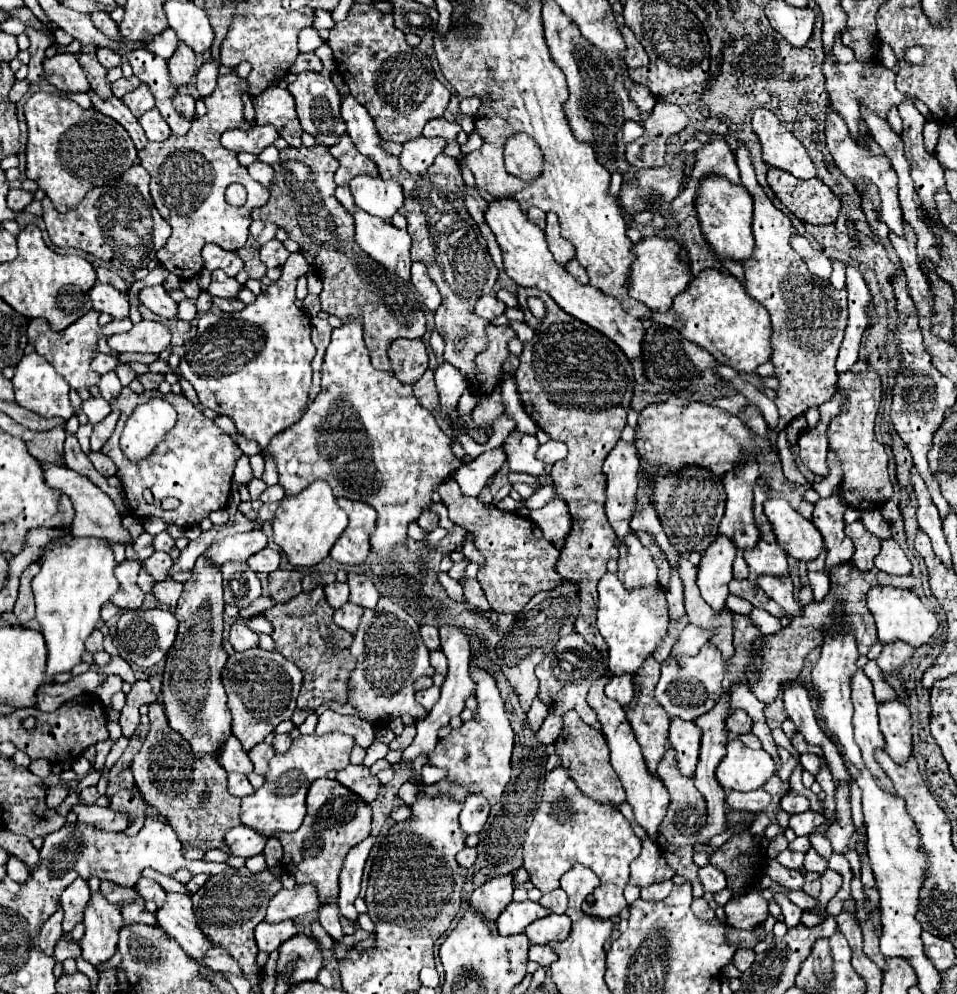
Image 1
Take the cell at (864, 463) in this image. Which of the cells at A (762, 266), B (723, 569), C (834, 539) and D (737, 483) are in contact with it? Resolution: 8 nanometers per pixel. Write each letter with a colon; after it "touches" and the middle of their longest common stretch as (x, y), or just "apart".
A: touches (836, 381)
B: apart
C: touches (844, 500)
D: apart

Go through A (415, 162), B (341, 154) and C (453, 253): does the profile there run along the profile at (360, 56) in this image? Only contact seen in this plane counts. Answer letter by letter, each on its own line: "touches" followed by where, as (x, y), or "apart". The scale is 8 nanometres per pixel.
A: touches (411, 139)
B: apart
C: touches (366, 111)

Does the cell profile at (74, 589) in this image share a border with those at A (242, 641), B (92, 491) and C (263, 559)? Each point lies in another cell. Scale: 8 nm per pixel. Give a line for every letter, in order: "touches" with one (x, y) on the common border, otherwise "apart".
A: apart
B: touches (90, 536)
C: apart

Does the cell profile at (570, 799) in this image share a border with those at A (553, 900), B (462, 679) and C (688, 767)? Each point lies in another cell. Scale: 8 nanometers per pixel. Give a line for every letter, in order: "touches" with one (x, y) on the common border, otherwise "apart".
A: touches (551, 891)
B: apart
C: apart

